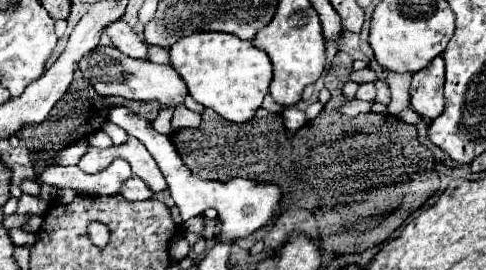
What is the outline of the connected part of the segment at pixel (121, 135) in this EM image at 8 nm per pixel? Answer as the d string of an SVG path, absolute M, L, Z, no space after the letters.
M111 121L103 123L101 131L105 131L105 133L107 133L107 135L113 139L113 143L115 143L115 145L119 145L119 143L123 143L123 141L127 139L127 131L123 131L121 127L115 127Z

